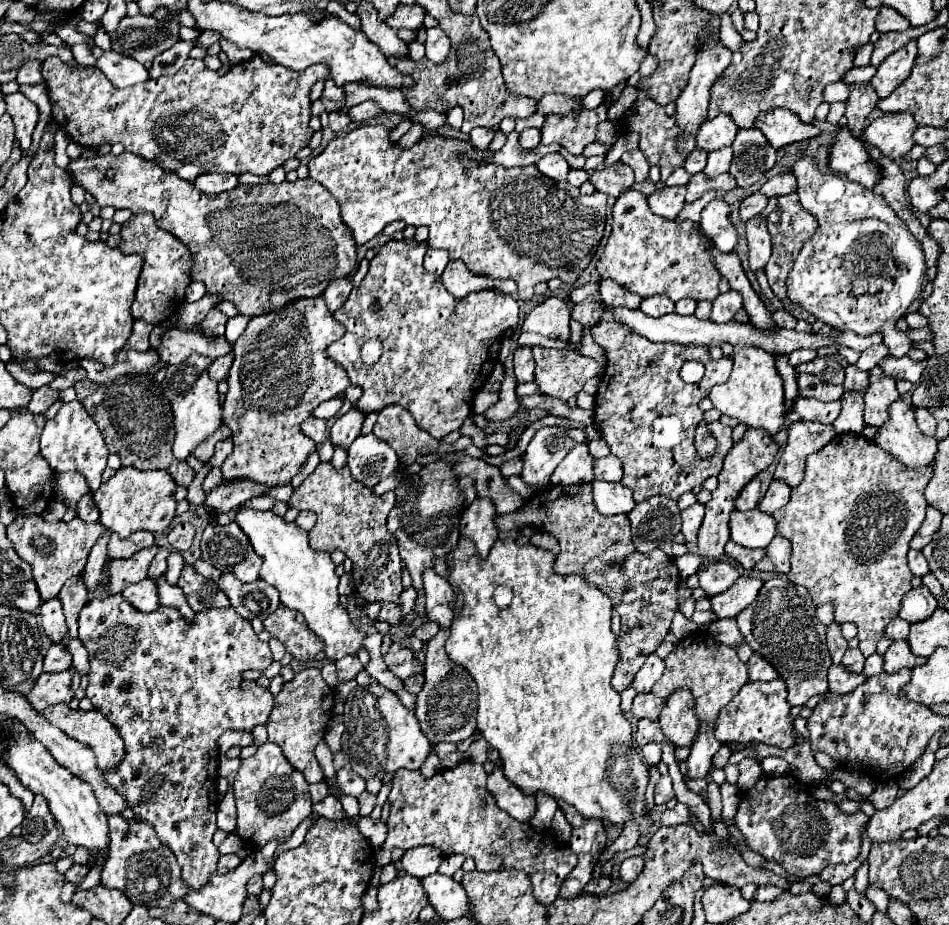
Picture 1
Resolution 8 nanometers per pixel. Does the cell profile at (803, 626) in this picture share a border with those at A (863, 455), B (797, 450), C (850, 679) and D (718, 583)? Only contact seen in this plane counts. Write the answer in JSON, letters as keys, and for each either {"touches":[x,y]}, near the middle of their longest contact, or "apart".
{"A":{"touches":[805,588]},"B":"apart","C":{"touches":[827,678]},"D":"apart"}

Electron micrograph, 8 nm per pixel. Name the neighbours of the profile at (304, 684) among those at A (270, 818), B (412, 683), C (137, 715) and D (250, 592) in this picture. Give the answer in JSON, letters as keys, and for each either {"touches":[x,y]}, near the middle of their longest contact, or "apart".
{"A":{"touches":[288,762]},"B":"apart","C":{"touches":[270,712]},"D":"apart"}

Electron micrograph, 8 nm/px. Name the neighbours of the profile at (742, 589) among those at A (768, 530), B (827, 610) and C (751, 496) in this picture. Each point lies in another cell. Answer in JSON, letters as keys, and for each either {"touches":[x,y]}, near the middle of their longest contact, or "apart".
{"A":"apart","B":"apart","C":"apart"}

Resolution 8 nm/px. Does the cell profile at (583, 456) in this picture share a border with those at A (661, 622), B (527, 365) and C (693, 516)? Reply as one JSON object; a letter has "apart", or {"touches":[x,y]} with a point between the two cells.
{"A":{"touches":[570,485]},"B":"apart","C":"apart"}

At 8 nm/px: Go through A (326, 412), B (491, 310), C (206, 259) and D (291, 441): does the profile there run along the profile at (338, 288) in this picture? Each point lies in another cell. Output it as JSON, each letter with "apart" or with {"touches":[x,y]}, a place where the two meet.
{"A":"apart","B":{"touches":[346,300]},"C":{"touches":[333,279]},"D":{"touches":[326,304]}}

